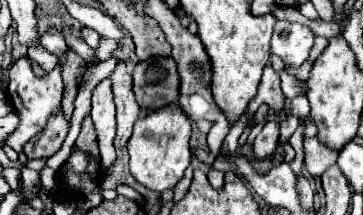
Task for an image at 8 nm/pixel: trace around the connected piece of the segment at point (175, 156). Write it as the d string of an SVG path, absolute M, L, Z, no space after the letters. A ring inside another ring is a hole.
M178 106L160 108L144 116L142 120L138 118L134 126L134 134L128 142L132 176L154 192L164 192L168 188L174 188L182 180L184 170L192 160L188 140L190 140L190 122Z

